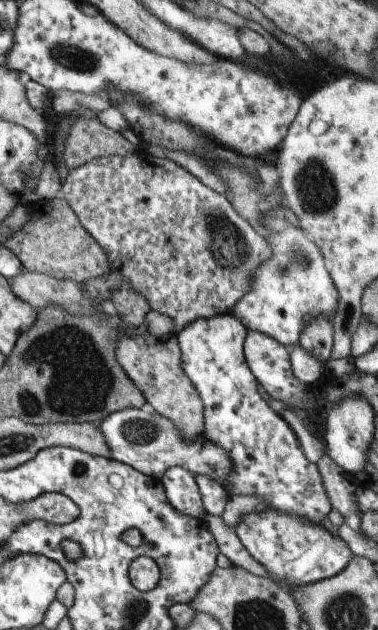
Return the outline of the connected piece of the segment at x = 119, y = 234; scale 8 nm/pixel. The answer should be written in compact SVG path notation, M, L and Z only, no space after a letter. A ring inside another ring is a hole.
M144 151L130 156L96 157L67 172L60 185L59 196L75 214L81 227L102 249L108 263L107 274L79 282L80 290L89 296L96 306L100 306L103 302L110 301L109 293L112 287L121 284L121 281L129 281L149 301L150 310L165 313L173 319L174 327L171 333L175 335L193 320L227 312L248 289L252 270L255 270L260 262L270 258L272 251L257 231L251 231L253 253L251 265L245 267L245 273L241 269L237 271L237 267L219 267L211 255L211 231L205 225L209 217L209 195L213 197L213 201L219 199L217 192L209 191L208 187L173 161L165 157L157 158ZM185 235L189 239L187 257L181 247L181 237Z

